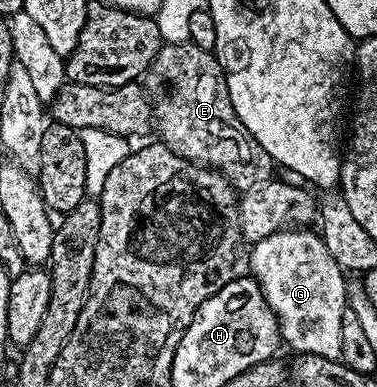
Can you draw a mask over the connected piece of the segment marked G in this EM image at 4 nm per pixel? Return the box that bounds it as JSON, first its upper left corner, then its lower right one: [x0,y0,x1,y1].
[249,229,347,360]

